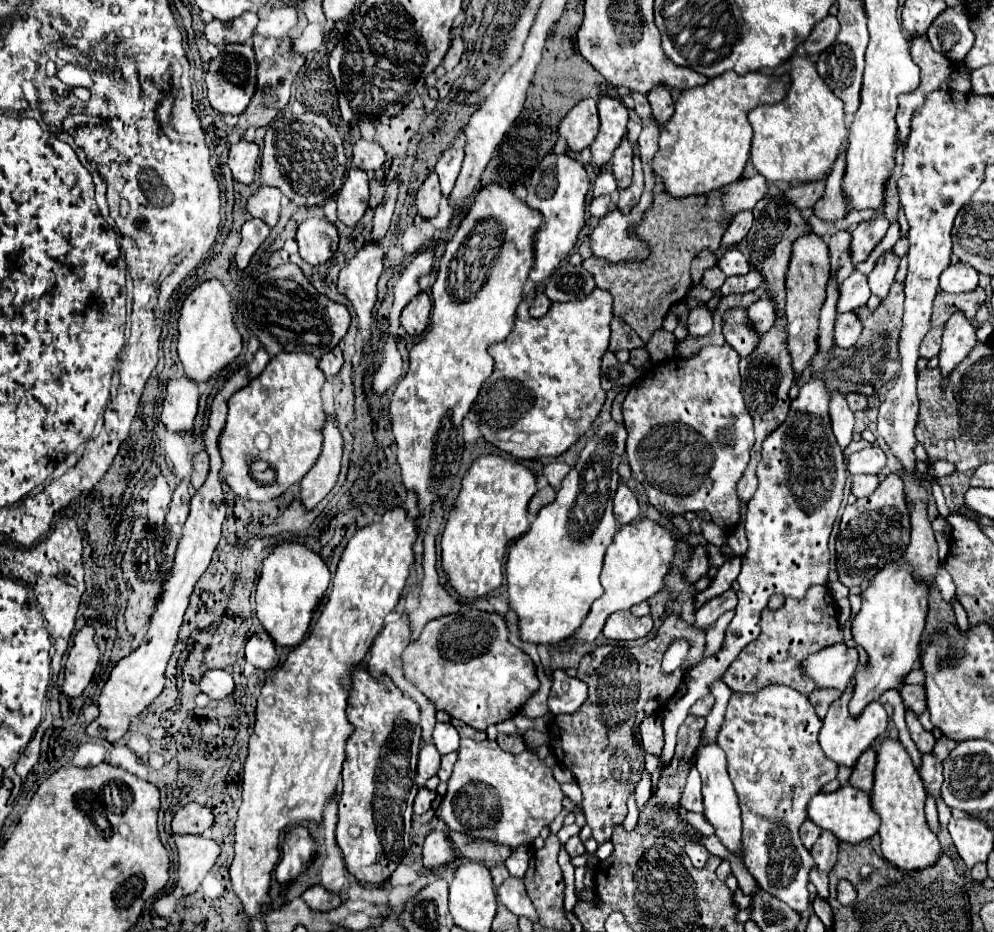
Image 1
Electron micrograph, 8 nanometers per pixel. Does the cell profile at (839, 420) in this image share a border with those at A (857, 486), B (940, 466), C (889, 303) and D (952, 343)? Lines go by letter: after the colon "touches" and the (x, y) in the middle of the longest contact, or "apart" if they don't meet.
A: apart
B: apart
C: touches (839, 392)
D: apart

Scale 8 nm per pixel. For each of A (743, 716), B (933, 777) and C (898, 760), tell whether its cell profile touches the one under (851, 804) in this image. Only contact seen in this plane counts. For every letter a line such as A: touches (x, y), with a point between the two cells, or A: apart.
A: touches (809, 801)
B: apart
C: touches (875, 812)

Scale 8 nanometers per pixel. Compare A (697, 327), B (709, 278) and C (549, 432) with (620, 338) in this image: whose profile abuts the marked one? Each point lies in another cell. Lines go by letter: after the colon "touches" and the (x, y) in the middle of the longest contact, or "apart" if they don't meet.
A: apart
B: apart
C: touches (609, 332)

